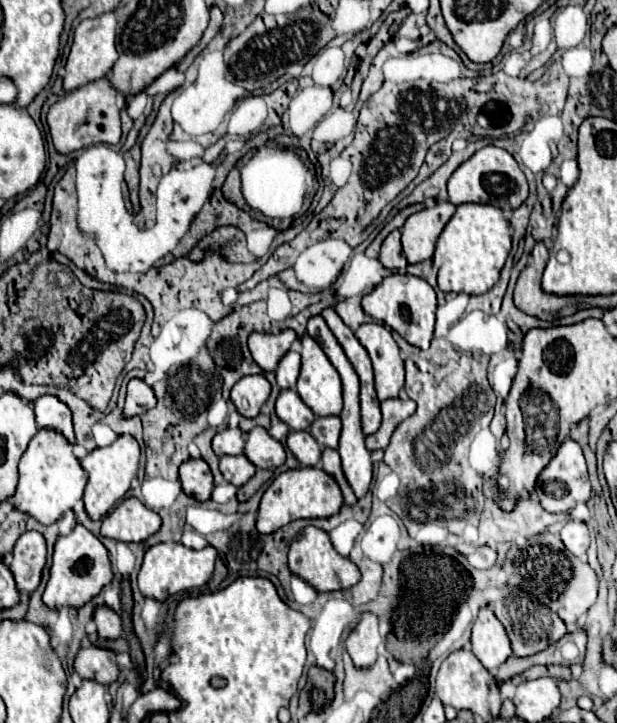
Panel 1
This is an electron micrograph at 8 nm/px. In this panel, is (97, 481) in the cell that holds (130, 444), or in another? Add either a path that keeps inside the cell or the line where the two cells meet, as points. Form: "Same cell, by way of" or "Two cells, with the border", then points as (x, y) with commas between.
Same cell, by way of (110, 461)

